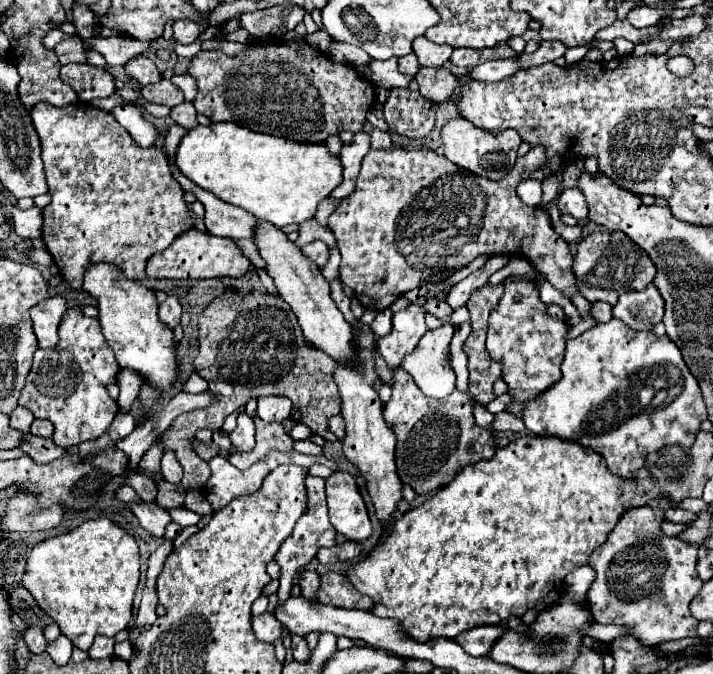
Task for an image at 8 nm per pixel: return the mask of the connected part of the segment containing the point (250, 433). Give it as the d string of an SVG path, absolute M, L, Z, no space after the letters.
M244 411L238 413L238 425L230 433L230 441L238 447L240 453L252 451L254 445L256 445L256 441L254 441L254 421Z

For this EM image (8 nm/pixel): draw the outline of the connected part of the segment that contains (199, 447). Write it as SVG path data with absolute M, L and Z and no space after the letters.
M192 441L192 447L194 447L194 451L200 455L200 459L204 459L204 461L210 461L212 457L216 457L218 453L220 453L220 449L218 449L218 445L216 443L200 443L200 441Z

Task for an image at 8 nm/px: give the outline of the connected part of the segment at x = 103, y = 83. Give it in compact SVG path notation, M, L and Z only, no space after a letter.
M70 63L60 69L60 77L78 93L78 99L82 103L90 103L100 97L110 97L116 91L114 77L104 67L94 67L88 63Z

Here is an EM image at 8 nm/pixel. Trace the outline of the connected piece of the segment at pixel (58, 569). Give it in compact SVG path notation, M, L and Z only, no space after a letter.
M98 517L94 521L82 523L78 529L70 533L34 545L30 559L26 563L22 585L32 593L40 609L48 613L54 619L54 623L58 623L60 633L66 635L74 647L88 651L96 635L114 637L118 631L128 627L138 577L140 577L140 555L134 537L128 535L122 527L114 525L110 519Z

